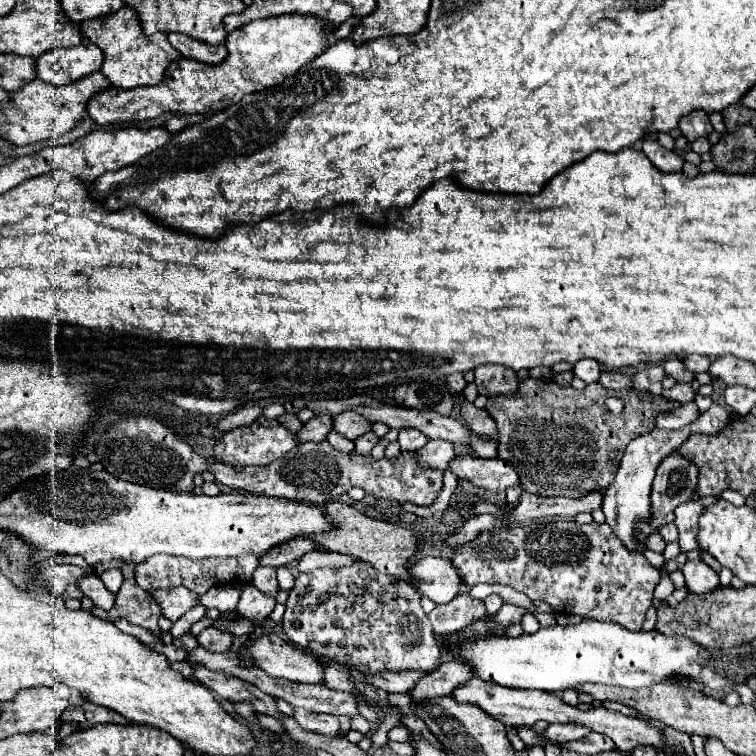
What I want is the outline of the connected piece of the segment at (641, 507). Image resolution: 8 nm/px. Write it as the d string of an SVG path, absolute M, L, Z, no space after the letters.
M713 404L707 412L699 414L699 418L681 428L681 430L651 430L647 434L637 436L635 440L629 442L629 446L625 448L625 454L621 458L615 482L605 490L603 494L603 514L605 514L605 522L611 526L613 534L621 540L621 544L629 550L629 552L645 552L647 550L647 536L653 532L651 530L651 484L655 478L655 470L659 466L659 460L663 460L669 452L673 452L675 448L679 448L693 432L701 432L701 434L717 434L721 432L729 422L727 410L719 404Z

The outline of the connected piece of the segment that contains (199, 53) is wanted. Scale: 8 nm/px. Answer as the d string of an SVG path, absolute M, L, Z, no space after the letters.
M167 34L169 38L169 44L181 52L181 56L185 58L193 58L193 60L199 60L199 62L205 62L205 64L219 64L225 56L227 56L227 48L223 44L219 46L211 46L207 42L201 42L201 40L191 40L189 36L181 36L181 34Z

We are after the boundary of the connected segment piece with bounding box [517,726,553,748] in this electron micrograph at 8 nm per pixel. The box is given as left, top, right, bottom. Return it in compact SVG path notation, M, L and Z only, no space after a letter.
M519 726L517 732L519 732L519 738L525 742L527 748L529 748L529 746L535 746L535 744L539 744L539 746L553 744L553 740L545 740L541 734L537 734L537 732L535 732L533 728L529 728L529 726Z

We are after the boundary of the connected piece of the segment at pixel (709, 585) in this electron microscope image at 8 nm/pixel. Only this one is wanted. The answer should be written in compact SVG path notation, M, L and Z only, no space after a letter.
M701 560L687 562L683 566L683 576L685 576L685 586L693 594L711 594L717 588L721 588L719 574Z

